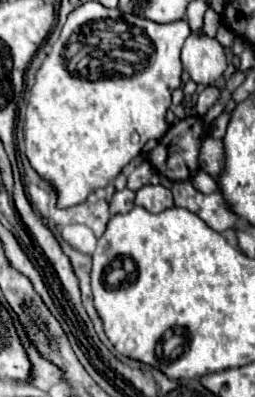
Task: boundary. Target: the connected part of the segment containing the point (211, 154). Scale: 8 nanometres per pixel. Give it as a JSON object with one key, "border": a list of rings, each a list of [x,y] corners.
{"border":[[[204,137],[202,147],[200,147],[200,155],[198,155],[198,163],[200,163],[202,171],[216,177],[222,171],[222,163],[224,163],[222,141],[212,139],[212,137]]]}

